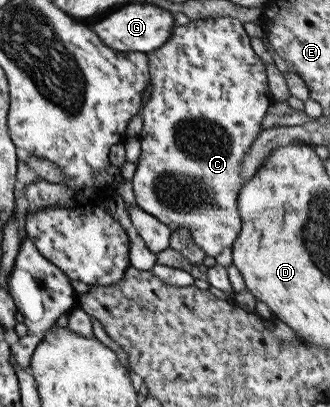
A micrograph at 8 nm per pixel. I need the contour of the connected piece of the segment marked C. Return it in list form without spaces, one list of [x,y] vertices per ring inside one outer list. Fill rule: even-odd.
[[[218,16],[217,18],[200,18],[199,20],[190,20],[181,25],[175,24],[171,36],[167,42],[163,43],[158,49],[154,49],[149,54],[150,59],[150,89],[147,93],[145,108],[141,114],[143,116],[143,130],[139,132],[139,144],[141,144],[141,156],[136,163],[137,170],[131,182],[133,183],[133,192],[136,205],[147,214],[160,220],[163,225],[169,229],[187,228],[191,232],[193,242],[203,249],[207,256],[213,256],[216,263],[227,268],[232,265],[233,242],[237,240],[241,232],[241,217],[237,208],[237,197],[240,188],[247,182],[239,177],[243,170],[243,160],[249,152],[249,147],[257,136],[263,132],[262,122],[265,118],[269,106],[277,101],[273,99],[269,92],[267,84],[267,73],[265,63],[253,51],[249,43],[249,35],[243,29],[243,24],[236,18],[228,16]]]

